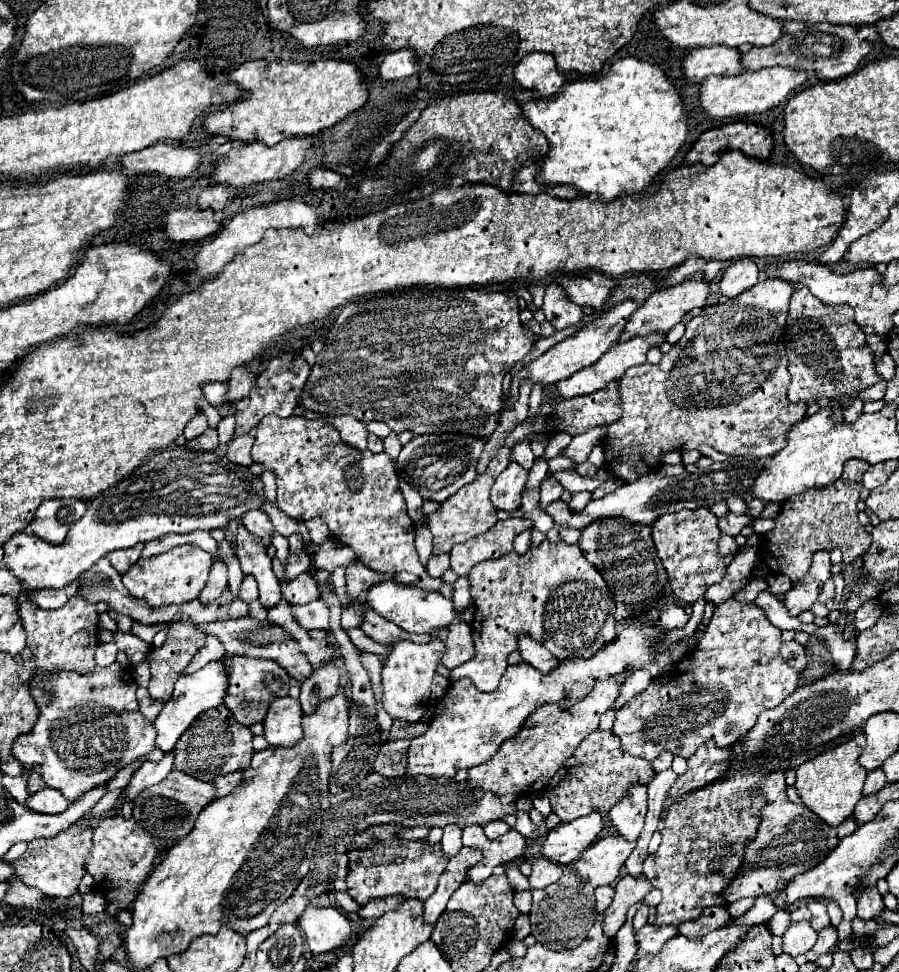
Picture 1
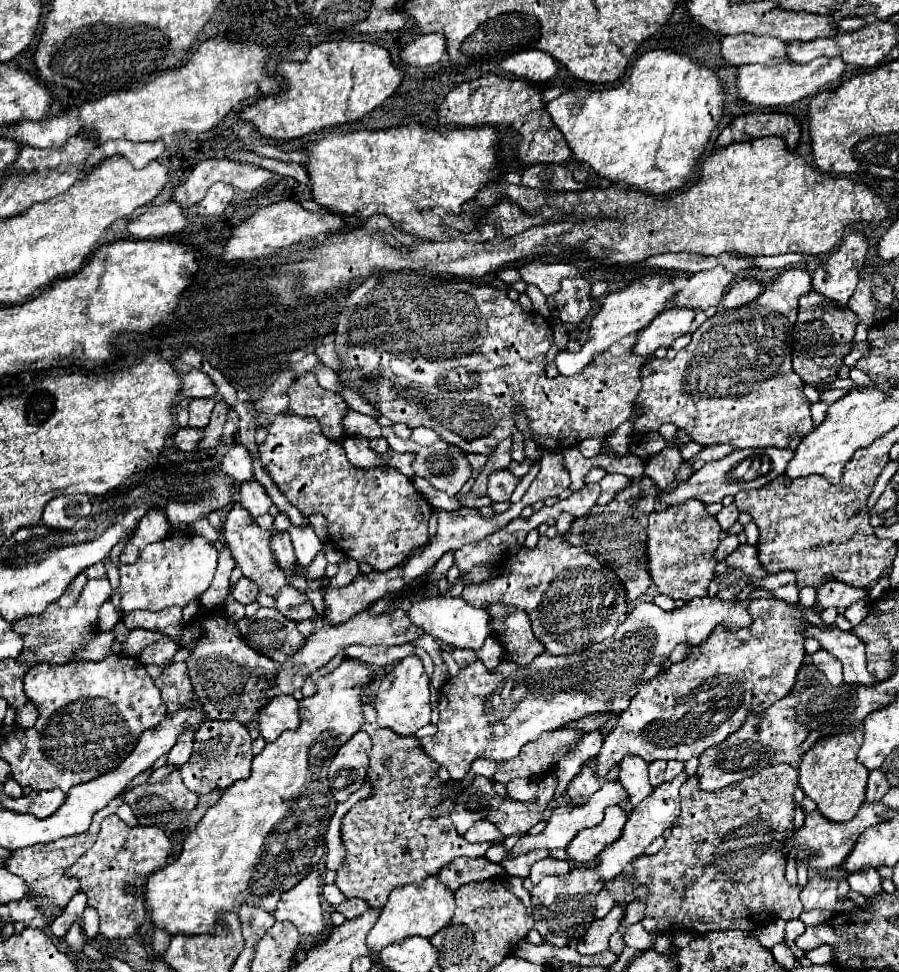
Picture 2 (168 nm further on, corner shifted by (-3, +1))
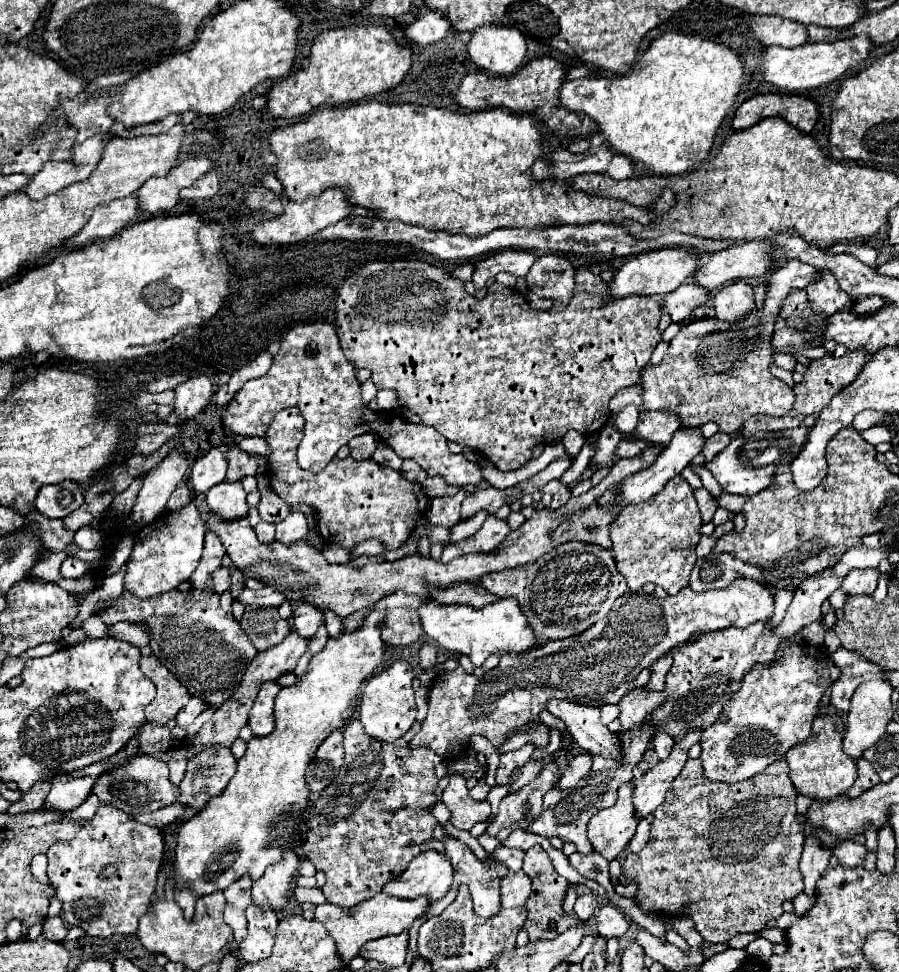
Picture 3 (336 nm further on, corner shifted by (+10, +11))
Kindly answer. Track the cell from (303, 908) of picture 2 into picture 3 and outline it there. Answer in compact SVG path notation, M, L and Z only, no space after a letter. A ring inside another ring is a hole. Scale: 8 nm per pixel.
M294 851L284 853L284 859L272 867L254 883L252 901L260 909L282 911L288 907L288 885L294 885L296 871L300 869L300 859Z

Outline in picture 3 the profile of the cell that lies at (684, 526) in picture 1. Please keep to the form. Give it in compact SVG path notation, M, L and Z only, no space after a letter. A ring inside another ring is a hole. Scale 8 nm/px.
M680 475L670 479L650 501L622 507L618 519L612 523L610 539L612 557L616 567L626 577L628 589L636 593L644 583L650 581L658 587L664 587L668 595L676 595L680 589L688 587L690 571L696 563L694 547L702 537L700 527L702 517L694 499L694 491Z

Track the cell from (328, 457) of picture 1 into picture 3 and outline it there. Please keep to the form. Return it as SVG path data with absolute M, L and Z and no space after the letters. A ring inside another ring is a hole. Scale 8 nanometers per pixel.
M282 409L272 419L270 427L266 429L264 441L270 447L268 479L270 479L270 487L274 489L274 493L280 499L284 499L288 505L306 503L306 505L314 507L316 513L318 513L318 533L330 545L340 545L344 549L352 549L366 539L378 539L384 545L384 553L398 549L410 537L410 533L414 531L414 527L422 521L422 517L426 513L428 497L424 495L422 487L418 483L412 483L412 481L404 479L400 471L394 471L390 467L382 467L372 459L358 461L358 459L352 459L352 457L346 457L346 459L334 457L322 471L308 473L296 461L296 447L302 439L302 431L304 431L304 417L296 409Z

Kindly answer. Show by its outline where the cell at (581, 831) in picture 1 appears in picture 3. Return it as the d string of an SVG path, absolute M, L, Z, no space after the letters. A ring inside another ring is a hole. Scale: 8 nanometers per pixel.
M632 783L618 789L616 805L600 809L588 823L588 841L608 861L616 859L636 831L636 815L632 815Z

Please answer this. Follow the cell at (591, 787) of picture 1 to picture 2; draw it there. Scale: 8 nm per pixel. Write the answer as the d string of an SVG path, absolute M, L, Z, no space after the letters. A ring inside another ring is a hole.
M589 759L587 761L587 765L583 765L583 769L581 769L581 773L569 783L569 787L567 787L567 795L569 795L569 801L573 801L573 803L579 803L581 799L587 799L587 797L591 797L597 789L601 789L601 785L605 783L605 781L615 781L617 779L617 775L619 775L619 767L615 767L607 777L597 777L595 775L595 759Z

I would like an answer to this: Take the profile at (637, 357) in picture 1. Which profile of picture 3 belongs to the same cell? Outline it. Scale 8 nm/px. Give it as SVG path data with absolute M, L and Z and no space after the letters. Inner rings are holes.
M694 283L680 285L676 291L664 297L660 311L668 313L674 323L682 325L682 321L686 321L692 315L692 311L698 305L702 305L706 299L708 299L708 291L704 291L702 287L696 287Z

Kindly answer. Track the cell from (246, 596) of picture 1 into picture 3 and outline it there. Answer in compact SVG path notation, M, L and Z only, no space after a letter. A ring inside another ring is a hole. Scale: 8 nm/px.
M218 567L212 575L212 581L214 581L214 587L212 587L214 593L228 591L230 589L230 569L228 567Z

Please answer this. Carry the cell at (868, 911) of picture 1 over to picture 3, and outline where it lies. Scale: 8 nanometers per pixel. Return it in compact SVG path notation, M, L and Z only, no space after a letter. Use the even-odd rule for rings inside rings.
M844 841L838 847L834 847L832 853L838 857L838 863L842 867L860 867L866 857L866 847L856 845L854 841Z

